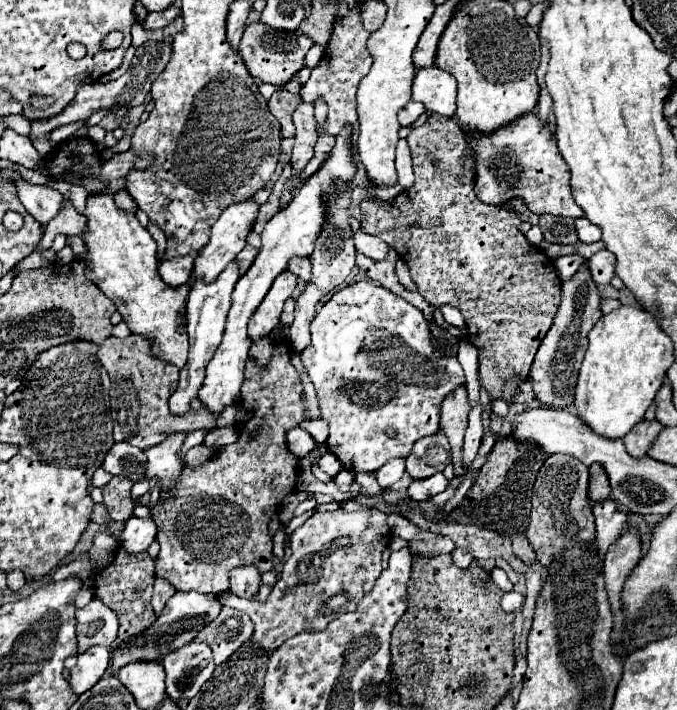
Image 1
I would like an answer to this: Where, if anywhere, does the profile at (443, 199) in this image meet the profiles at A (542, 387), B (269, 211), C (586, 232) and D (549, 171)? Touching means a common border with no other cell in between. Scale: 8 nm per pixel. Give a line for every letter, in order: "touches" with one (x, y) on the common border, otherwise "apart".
A: touches (547, 332)
B: apart
C: apart
D: touches (474, 175)

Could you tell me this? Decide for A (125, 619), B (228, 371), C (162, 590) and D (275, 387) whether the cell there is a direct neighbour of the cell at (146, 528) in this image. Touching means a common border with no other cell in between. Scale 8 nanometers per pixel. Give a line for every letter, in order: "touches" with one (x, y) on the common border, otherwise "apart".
A: touches (130, 553)
B: apart
C: apart
D: touches (155, 526)

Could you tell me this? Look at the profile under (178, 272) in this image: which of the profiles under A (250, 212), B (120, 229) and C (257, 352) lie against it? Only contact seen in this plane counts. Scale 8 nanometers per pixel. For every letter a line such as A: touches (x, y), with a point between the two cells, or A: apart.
A: touches (194, 264)
B: touches (166, 282)
C: apart

